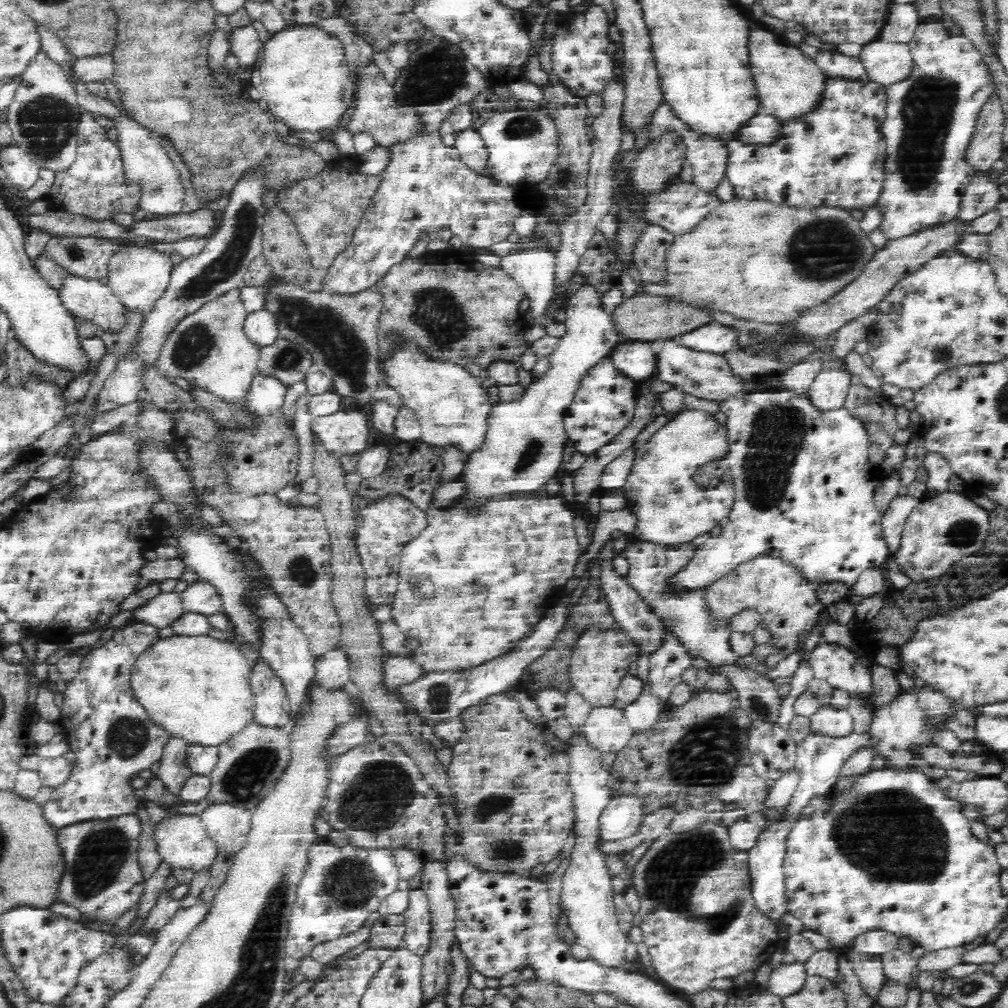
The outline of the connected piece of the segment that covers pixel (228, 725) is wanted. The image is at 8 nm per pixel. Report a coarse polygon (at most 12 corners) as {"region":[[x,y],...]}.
{"region":[[208,635],[158,639],[135,699],[171,736],[219,747],[254,721],[252,666]]}

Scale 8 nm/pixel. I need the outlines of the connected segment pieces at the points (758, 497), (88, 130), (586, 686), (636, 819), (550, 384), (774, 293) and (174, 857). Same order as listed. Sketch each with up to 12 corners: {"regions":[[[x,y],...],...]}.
{"regions":[[[720,403],[734,504],[662,593],[760,554],[851,586],[890,553],[844,407]],[[81,111],[76,160],[55,172],[50,209],[94,221],[132,215],[118,144]],[[619,624],[590,626],[572,644],[568,678],[591,708],[642,650]],[[614,797],[600,816],[602,841],[634,836],[644,824],[645,803]],[[588,282],[548,370],[493,406],[455,503],[530,496],[562,468],[565,412],[619,345]],[[736,197],[652,297],[782,324],[862,274],[845,208]],[[199,815],[154,826],[162,861],[194,872],[219,853]]]}

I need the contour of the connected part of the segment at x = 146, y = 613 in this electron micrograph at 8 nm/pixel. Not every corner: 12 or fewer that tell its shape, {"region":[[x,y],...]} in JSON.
{"region":[[159,593],[132,618],[157,629],[183,614],[181,593]]}

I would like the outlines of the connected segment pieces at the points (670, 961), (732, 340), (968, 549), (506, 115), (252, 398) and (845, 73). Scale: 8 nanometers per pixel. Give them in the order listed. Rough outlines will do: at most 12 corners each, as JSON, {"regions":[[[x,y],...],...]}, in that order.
{"regions":[[[707,821],[636,863],[642,940],[671,990],[781,948],[746,852]],[[713,321],[682,334],[682,346],[723,355],[740,333]],[[967,492],[922,498],[894,554],[911,582],[981,550],[989,512]],[[543,107],[493,114],[477,131],[486,173],[516,190],[558,158]],[[256,372],[246,396],[258,416],[284,405],[286,388],[274,376]],[[819,50],[816,65],[830,79],[867,78],[859,57]]]}

